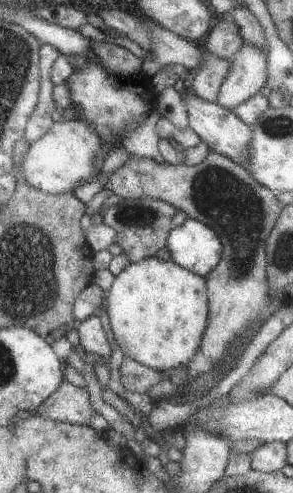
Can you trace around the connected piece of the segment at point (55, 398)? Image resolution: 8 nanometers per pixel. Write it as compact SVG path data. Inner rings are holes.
M63 380L63 384L31 414L41 415L49 420L90 426L91 418L96 412L91 406L91 398L86 387L75 386Z

